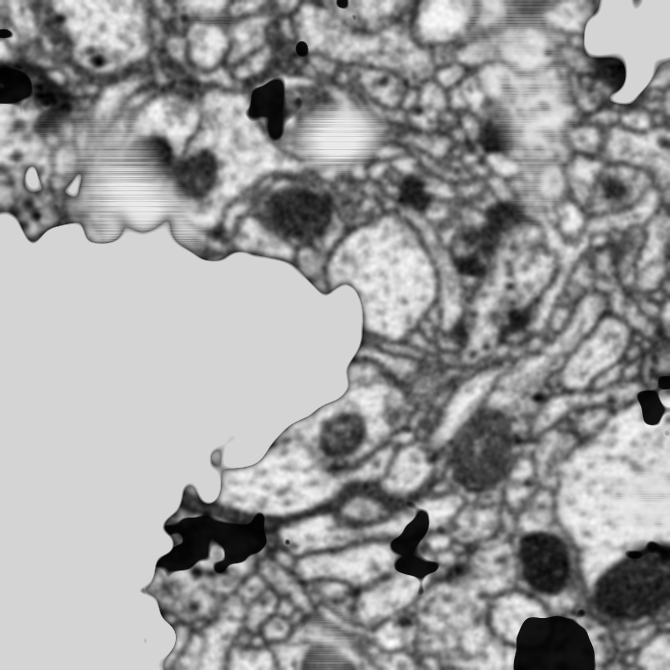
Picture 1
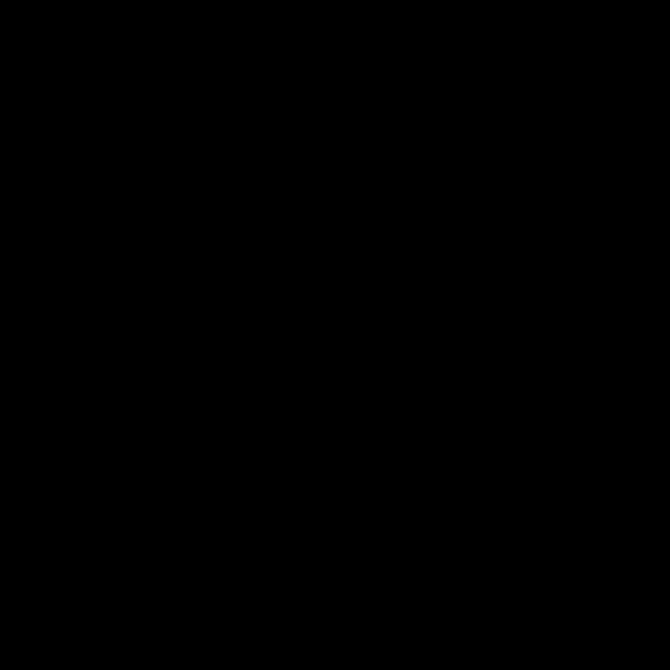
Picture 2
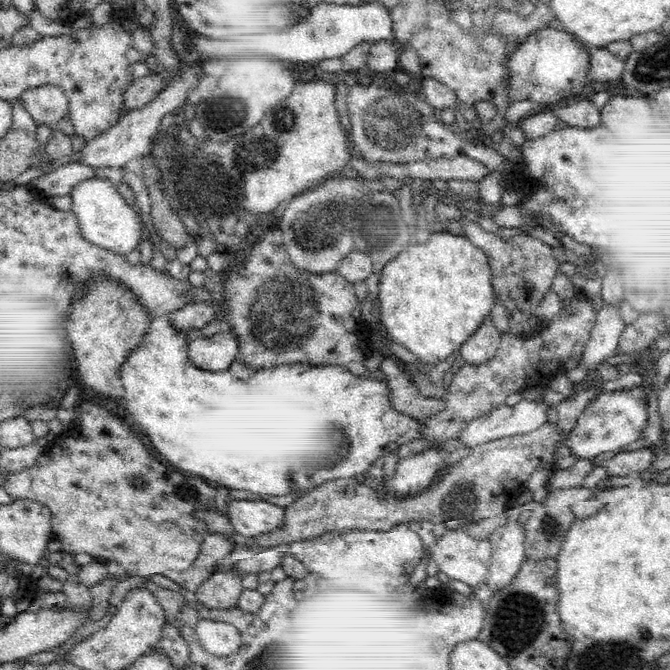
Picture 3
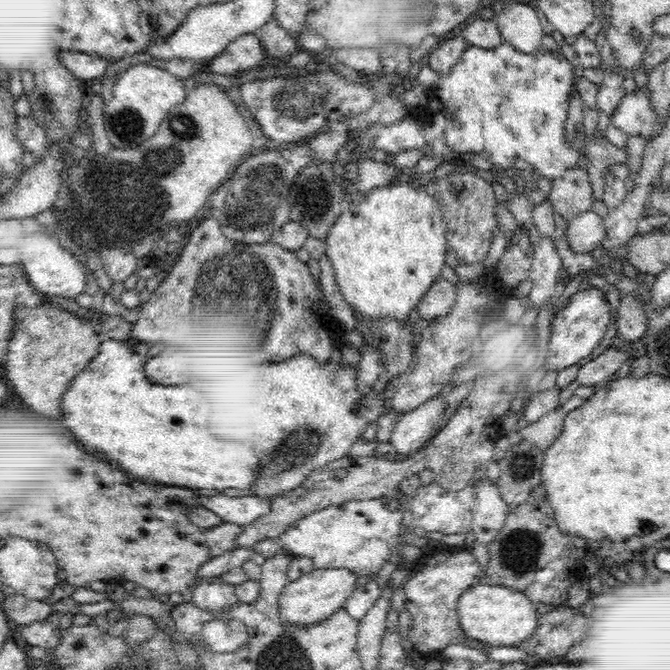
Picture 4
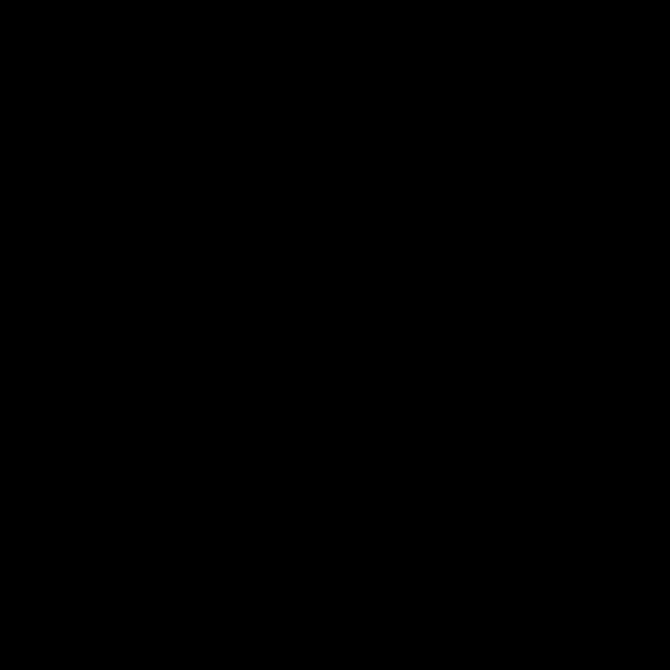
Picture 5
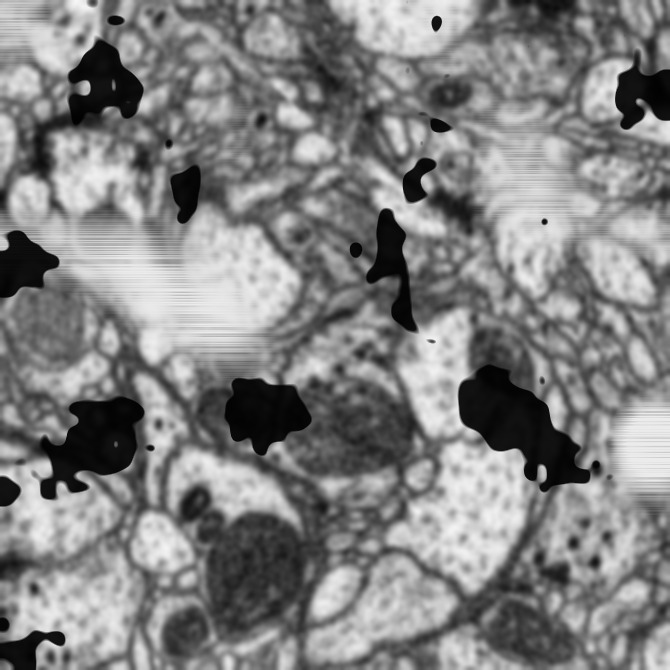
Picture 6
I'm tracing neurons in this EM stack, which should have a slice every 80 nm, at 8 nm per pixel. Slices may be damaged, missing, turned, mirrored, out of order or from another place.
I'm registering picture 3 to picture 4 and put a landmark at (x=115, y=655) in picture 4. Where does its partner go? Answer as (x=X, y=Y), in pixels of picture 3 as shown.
(x=107, y=628)

